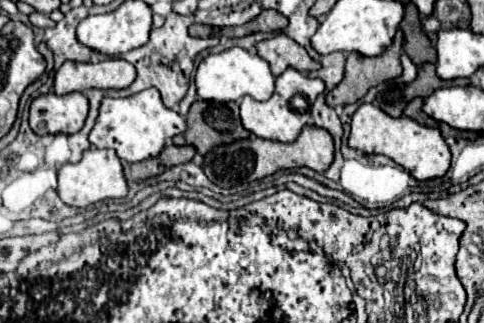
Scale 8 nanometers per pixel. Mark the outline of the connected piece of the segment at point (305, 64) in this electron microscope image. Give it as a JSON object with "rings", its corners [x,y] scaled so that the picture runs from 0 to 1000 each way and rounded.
{"rings":[[[572,102],[560,121],[548,121],[548,127],[531,133],[531,164],[548,189],[556,189],[560,226],[568,238],[576,238],[597,207],[605,207],[614,220],[651,220],[651,214],[663,207],[655,189],[647,189],[638,176],[630,146],[614,139],[589,102]]]}

